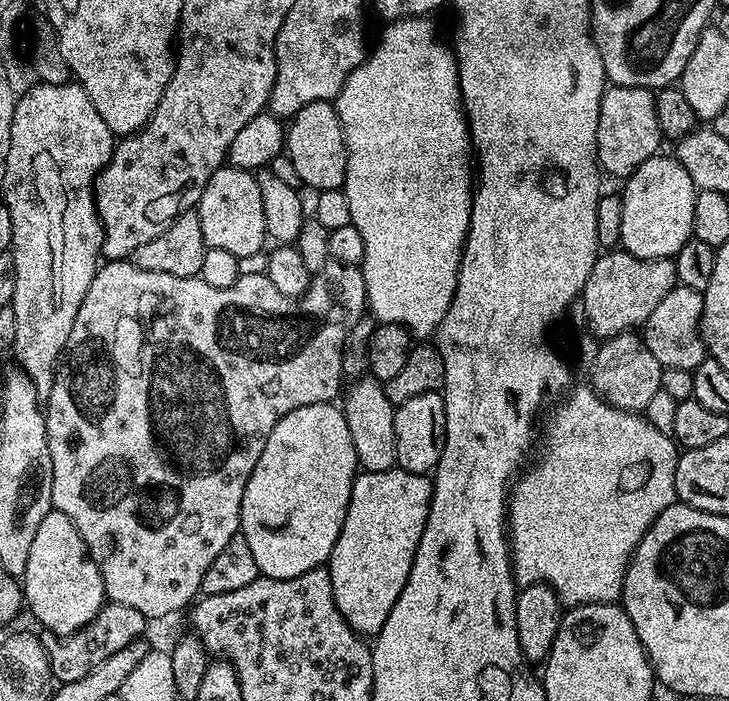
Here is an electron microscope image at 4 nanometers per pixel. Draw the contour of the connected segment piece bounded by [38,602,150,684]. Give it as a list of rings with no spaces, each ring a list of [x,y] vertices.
[[[105,602],[98,614],[94,614],[94,618],[74,634],[55,636],[52,632],[41,631],[38,637],[48,655],[53,681],[65,684],[86,678],[86,674],[90,674],[94,666],[102,666],[110,654],[118,654],[118,650],[141,639],[147,628],[150,628],[150,621],[139,610],[134,610],[134,606],[122,606],[122,602]]]

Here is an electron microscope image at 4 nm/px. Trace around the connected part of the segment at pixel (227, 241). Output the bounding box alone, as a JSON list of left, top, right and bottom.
[198,166,268,257]

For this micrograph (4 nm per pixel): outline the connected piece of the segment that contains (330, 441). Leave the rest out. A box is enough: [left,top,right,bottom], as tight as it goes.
[239,403,357,580]

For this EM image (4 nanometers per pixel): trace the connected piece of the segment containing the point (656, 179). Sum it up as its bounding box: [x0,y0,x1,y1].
[619,154,697,260]

